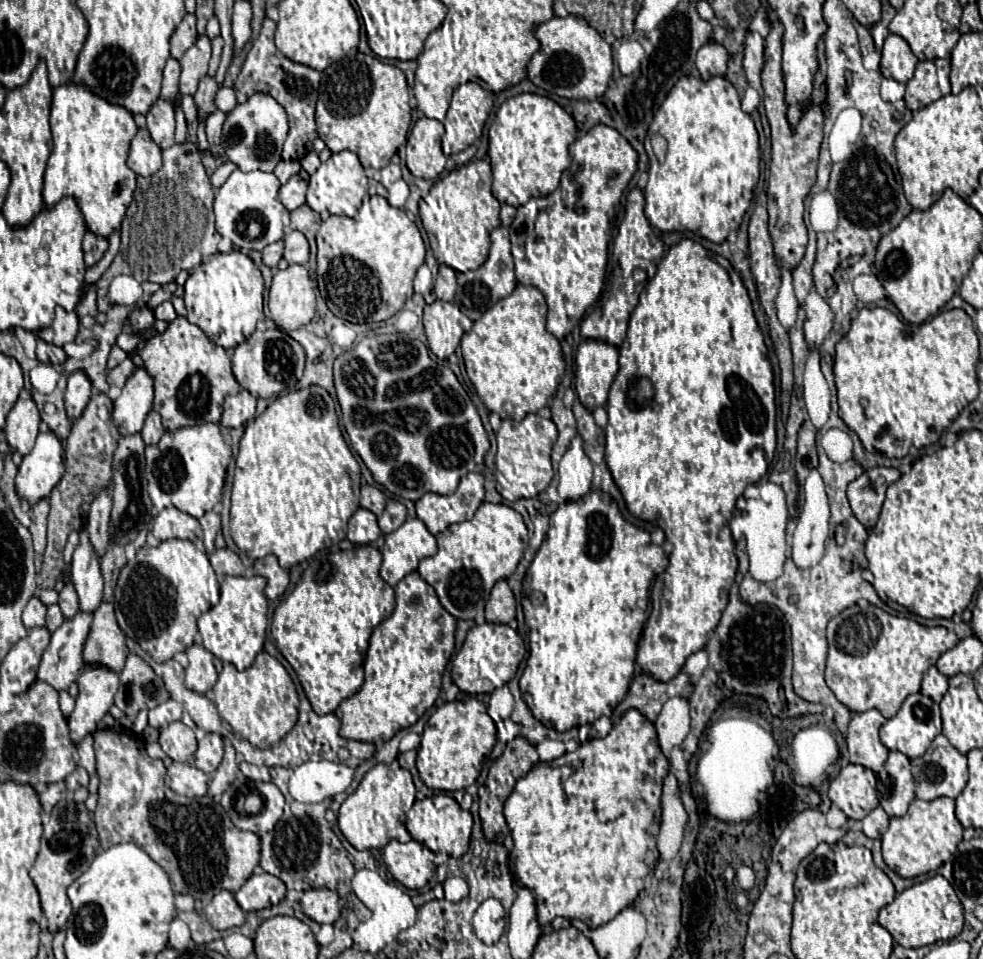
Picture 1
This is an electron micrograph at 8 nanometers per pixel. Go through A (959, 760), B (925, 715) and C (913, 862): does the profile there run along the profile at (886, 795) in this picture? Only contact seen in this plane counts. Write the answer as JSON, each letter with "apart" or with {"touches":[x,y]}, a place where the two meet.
{"A":{"touches":[914,783]},"B":{"touches":[903,753]},"C":{"touches":[906,812]}}

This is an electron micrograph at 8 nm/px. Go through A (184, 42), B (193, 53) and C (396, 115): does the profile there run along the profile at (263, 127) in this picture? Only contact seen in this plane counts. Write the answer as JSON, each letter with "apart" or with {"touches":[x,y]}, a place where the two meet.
{"A":"apart","B":"apart","C":"apart"}

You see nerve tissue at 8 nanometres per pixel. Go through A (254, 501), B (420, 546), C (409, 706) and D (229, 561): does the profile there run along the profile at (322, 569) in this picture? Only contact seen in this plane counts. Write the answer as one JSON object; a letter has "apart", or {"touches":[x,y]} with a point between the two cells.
{"A":{"touches":[312,556]},"B":{"touches":[379,571]},"C":{"touches":[367,649]},"D":"apart"}

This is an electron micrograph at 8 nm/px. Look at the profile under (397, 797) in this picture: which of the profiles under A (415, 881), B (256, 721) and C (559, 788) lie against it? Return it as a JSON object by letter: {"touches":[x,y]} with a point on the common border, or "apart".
{"A":{"touches":[397,840]},"B":"apart","C":"apart"}

